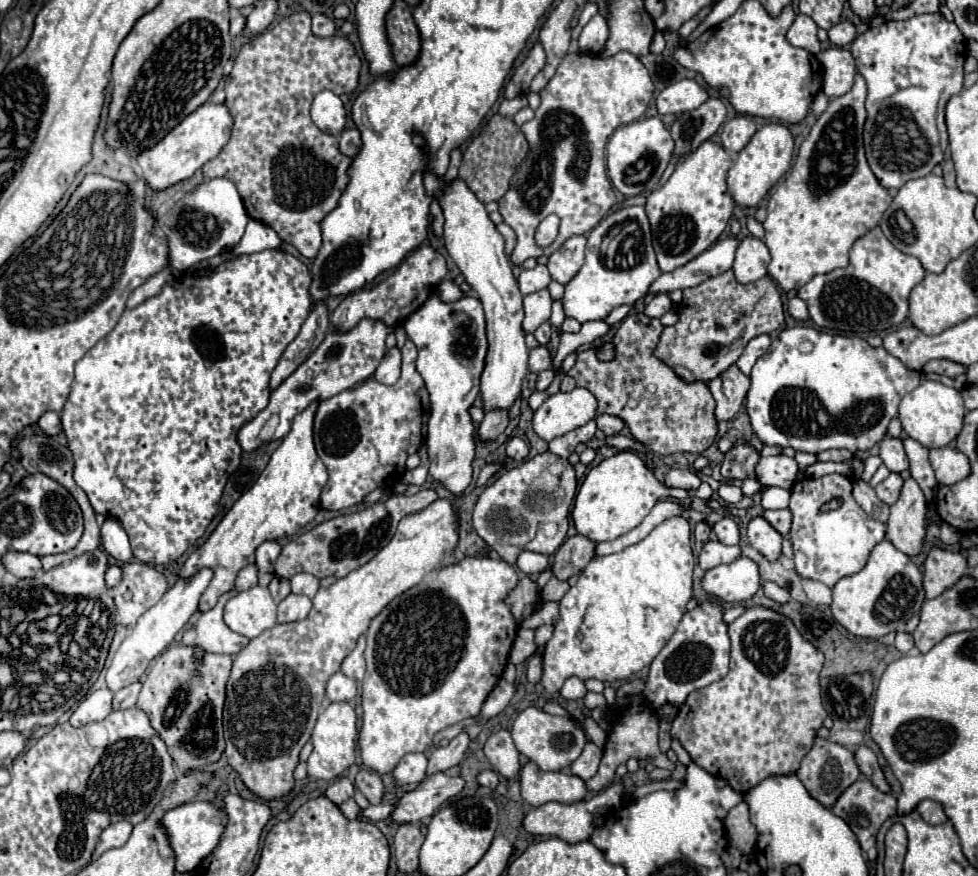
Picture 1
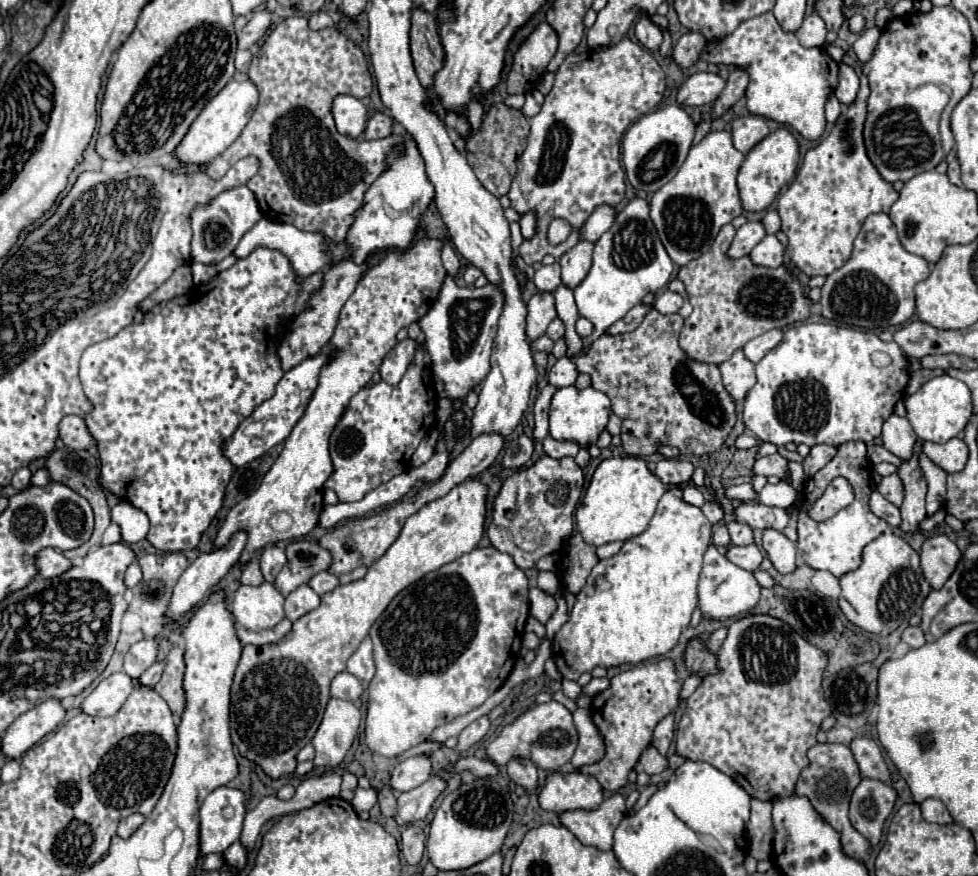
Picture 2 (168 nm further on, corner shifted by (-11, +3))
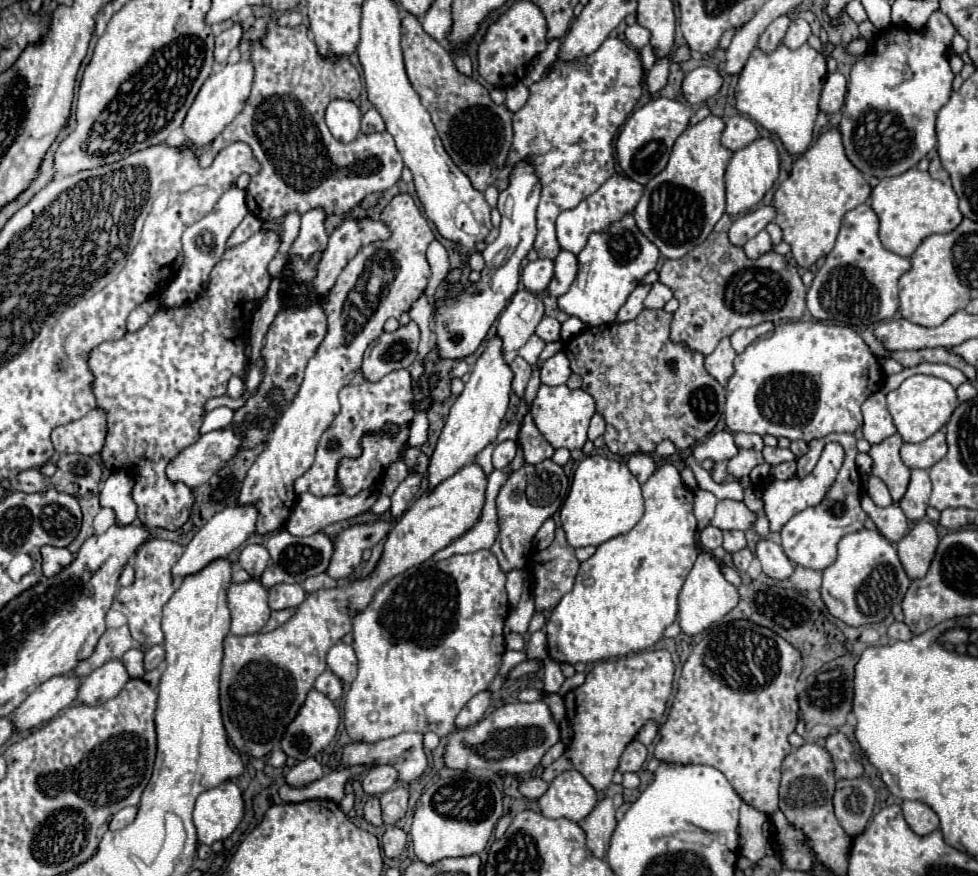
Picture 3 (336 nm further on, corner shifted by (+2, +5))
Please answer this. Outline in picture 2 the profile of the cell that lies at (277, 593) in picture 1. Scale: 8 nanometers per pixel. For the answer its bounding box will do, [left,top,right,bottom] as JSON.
[274,540,332,596]

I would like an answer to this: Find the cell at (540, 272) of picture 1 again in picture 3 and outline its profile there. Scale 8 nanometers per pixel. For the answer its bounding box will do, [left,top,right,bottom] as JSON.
[521,258,553,294]

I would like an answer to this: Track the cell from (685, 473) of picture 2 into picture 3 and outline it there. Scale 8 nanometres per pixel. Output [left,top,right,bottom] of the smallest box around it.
[627,454,657,484]

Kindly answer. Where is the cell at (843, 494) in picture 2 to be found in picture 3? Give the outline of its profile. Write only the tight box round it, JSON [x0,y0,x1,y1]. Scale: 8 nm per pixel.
[763,442,845,532]

